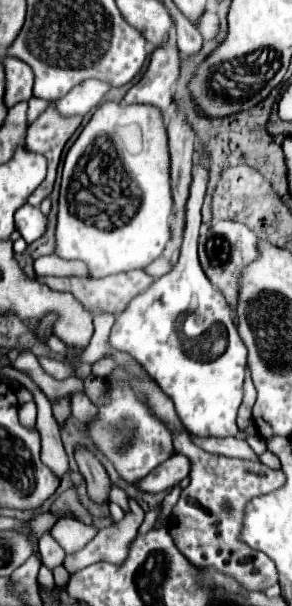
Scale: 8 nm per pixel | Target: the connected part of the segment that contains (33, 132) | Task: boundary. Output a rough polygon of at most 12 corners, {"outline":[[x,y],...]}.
{"outline":[[54,102],[30,124],[28,152],[48,160],[48,174],[26,204],[52,192],[62,148],[82,116],[62,118]]}

